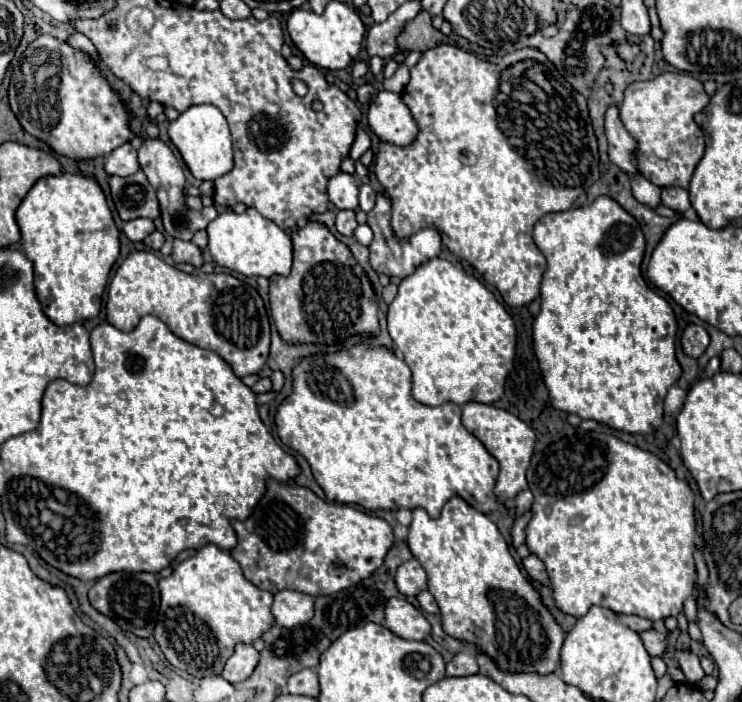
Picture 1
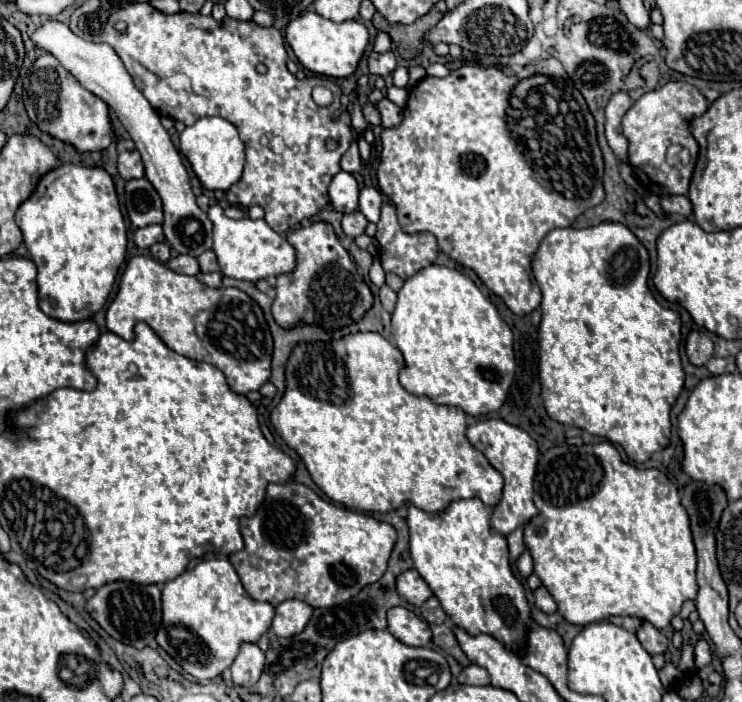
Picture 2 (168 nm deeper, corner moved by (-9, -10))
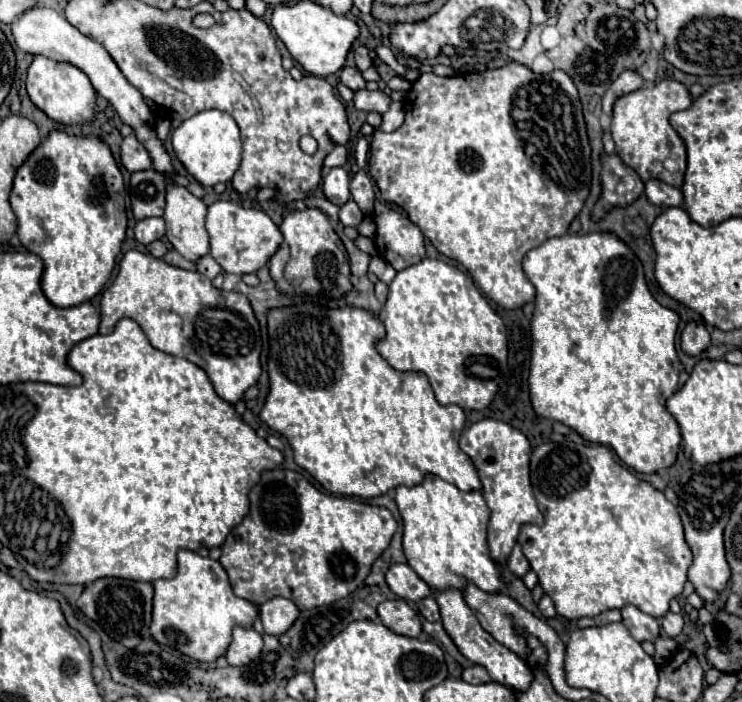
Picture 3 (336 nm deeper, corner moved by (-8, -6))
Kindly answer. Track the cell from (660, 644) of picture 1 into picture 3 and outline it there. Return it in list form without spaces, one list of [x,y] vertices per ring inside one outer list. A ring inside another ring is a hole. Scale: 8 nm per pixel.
[[[626,605],[622,609],[622,623],[632,633],[632,637],[636,641],[640,641],[640,643],[644,643],[644,641],[652,641],[654,643],[660,637],[658,621],[654,617],[642,613],[634,605]]]

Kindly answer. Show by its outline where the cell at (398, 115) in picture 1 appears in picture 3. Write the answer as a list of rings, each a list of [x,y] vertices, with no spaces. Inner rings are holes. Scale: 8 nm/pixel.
[[[356,91],[354,93],[354,105],[360,111],[376,111],[376,113],[386,113],[390,109],[392,99],[384,91]]]

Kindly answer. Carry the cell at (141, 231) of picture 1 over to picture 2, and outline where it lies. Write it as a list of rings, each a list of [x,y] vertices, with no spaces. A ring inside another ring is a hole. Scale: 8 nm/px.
[[[149,225],[149,227],[141,227],[141,229],[135,231],[135,243],[141,249],[149,249],[151,245],[161,243],[161,241],[165,241],[161,225]]]

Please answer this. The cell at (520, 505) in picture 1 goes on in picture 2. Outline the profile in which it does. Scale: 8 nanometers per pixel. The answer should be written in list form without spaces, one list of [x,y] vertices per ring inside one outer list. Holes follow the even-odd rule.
[[[517,527],[507,537],[507,543],[509,543],[509,557],[511,557],[511,561],[517,561],[519,555],[525,551],[525,545],[523,545],[523,527]]]

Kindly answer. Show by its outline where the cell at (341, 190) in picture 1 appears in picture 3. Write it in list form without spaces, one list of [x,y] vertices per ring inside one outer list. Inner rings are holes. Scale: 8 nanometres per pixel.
[[[332,167],[322,179],[324,195],[338,207],[350,199],[350,177],[344,167]]]

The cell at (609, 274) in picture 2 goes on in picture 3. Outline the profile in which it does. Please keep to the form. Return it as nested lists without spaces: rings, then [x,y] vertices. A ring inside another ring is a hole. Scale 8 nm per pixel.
[[[592,231],[584,235],[566,233],[560,237],[550,237],[540,247],[534,247],[532,251],[528,251],[522,263],[524,263],[526,277],[536,287],[536,309],[534,309],[534,317],[530,323],[532,325],[532,363],[530,363],[530,379],[528,379],[534,411],[546,419],[554,419],[554,421],[568,425],[570,429],[580,433],[586,441],[610,445],[616,451],[616,455],[638,473],[654,473],[654,471],[670,467],[676,461],[676,453],[680,447],[680,427],[674,421],[674,417],[666,411],[666,399],[676,393],[678,375],[682,369],[678,361],[678,353],[676,353],[676,343],[674,343],[680,317],[676,311],[662,307],[652,297],[644,281],[644,269],[642,269],[640,259],[636,259],[636,255],[628,251],[628,245],[620,243],[616,235],[608,231]]]

